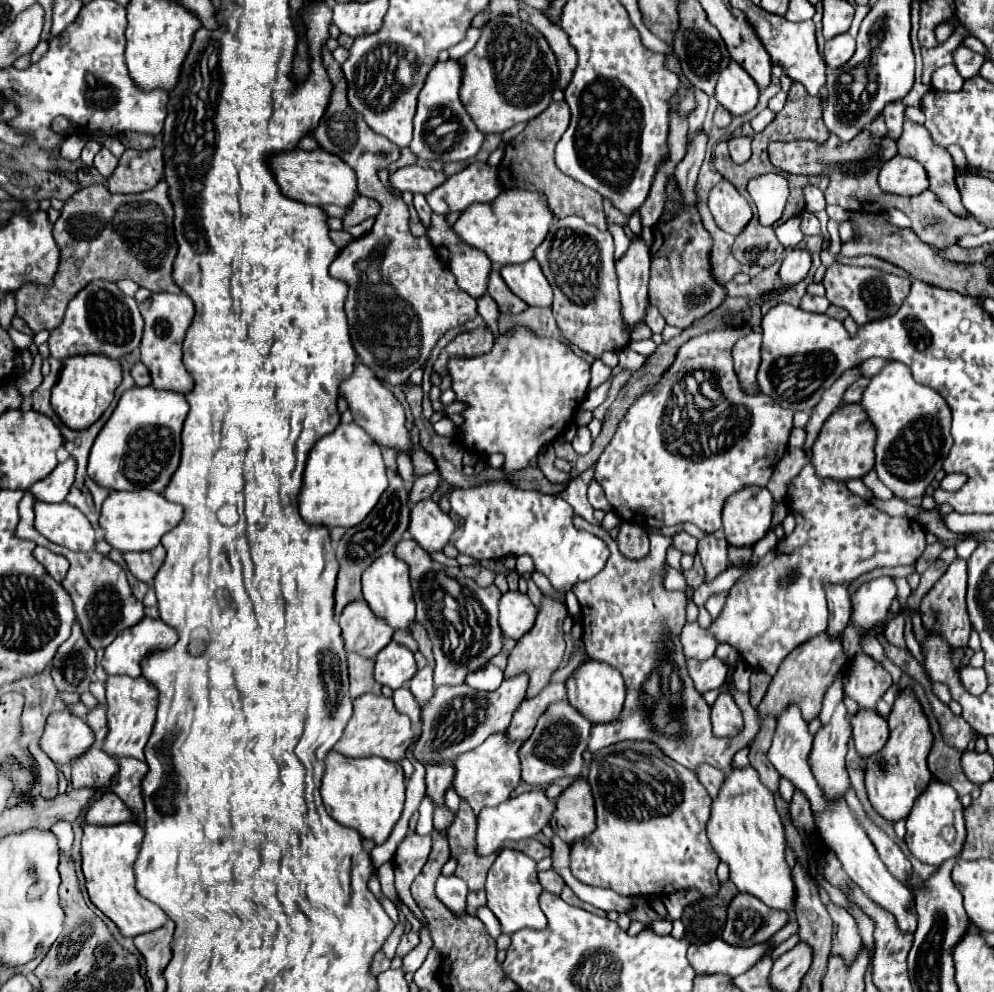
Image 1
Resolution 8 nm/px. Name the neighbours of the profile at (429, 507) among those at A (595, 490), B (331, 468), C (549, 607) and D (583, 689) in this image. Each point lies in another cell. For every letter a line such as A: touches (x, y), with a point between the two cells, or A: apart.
A: apart
B: apart
C: apart
D: apart

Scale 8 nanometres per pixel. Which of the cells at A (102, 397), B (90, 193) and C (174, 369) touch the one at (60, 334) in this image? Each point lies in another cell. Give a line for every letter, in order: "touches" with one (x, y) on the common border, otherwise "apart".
A: touches (93, 353)
B: touches (77, 294)
C: touches (139, 310)

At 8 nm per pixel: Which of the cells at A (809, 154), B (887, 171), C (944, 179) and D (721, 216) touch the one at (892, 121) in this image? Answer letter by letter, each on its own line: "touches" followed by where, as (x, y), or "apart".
A: touches (890, 137)
B: apart
C: touches (902, 130)
D: apart

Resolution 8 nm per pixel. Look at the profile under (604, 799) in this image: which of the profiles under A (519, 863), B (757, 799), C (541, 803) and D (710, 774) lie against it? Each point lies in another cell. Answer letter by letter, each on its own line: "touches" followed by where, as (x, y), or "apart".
A: apart
B: touches (706, 833)
C: apart
D: touches (703, 785)

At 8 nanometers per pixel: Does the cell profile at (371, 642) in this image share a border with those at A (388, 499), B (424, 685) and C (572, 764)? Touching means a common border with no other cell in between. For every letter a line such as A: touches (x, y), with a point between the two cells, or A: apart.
A: touches (348, 604)
B: apart
C: apart

